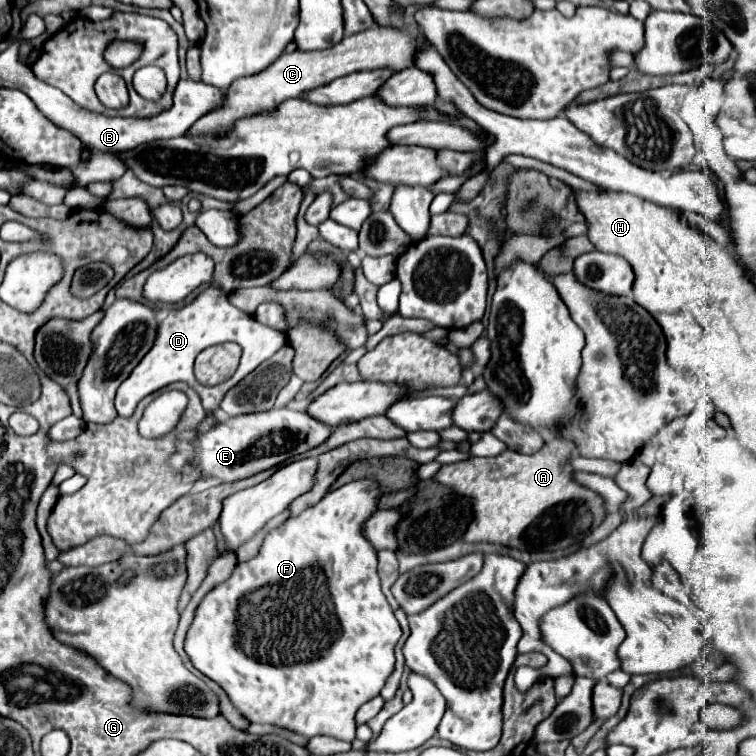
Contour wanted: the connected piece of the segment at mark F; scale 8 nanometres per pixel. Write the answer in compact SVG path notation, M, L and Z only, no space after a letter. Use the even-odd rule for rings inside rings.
M374 479L352 481L326 493L316 505L308 507L296 517L290 517L280 527L266 533L258 555L246 563L238 563L232 577L216 585L198 605L194 623L186 637L186 653L190 655L194 667L202 671L206 677L210 677L212 681L216 681L228 693L232 703L242 711L242 715L248 717L252 723L272 723L272 725L296 731L300 735L306 735L308 739L314 735L330 735L342 741L354 741L356 737L354 715L358 707L370 701L372 697L380 695L380 689L384 687L388 675L394 671L394 663L396 663L394 647L402 637L402 629L394 617L390 603L386 601L380 589L380 579L376 573L376 549L372 547L372 543L366 541L366 535L364 535L364 523L378 509L380 495L382 495L380 485Z

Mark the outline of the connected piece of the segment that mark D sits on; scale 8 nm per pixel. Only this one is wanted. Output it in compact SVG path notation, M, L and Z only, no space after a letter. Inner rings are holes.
M210 283L210 287L200 291L200 295L192 303L188 303L180 309L172 309L168 313L168 317L160 323L154 347L144 355L144 359L136 365L136 369L130 373L130 377L118 387L116 411L120 417L132 415L136 405L146 395L150 395L150 393L154 393L154 391L158 391L158 389L162 389L174 381L186 381L194 391L200 393L204 409L216 411L220 407L224 393L230 387L240 383L250 371L254 371L262 361L270 359L284 345L286 345L286 337L282 333L258 323L252 315L234 307L228 301L228 293L224 293L224 289L220 289L220 287L216 287L216 283ZM226 341L236 341L242 347L242 359L240 359L240 367L238 367L236 375L230 377L228 381L220 383L220 385L214 385L214 387L200 385L192 373L196 355L210 345L226 343Z

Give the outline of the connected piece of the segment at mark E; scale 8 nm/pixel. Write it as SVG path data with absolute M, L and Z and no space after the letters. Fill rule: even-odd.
M282 407L282 409L264 411L264 413L248 413L248 415L230 417L218 423L212 431L204 435L196 435L194 447L196 447L198 469L202 473L202 479L214 477L218 481L232 483L248 475L260 473L264 469L282 465L284 461L318 447L328 437L330 437L330 429L322 421L316 421L308 413Z

